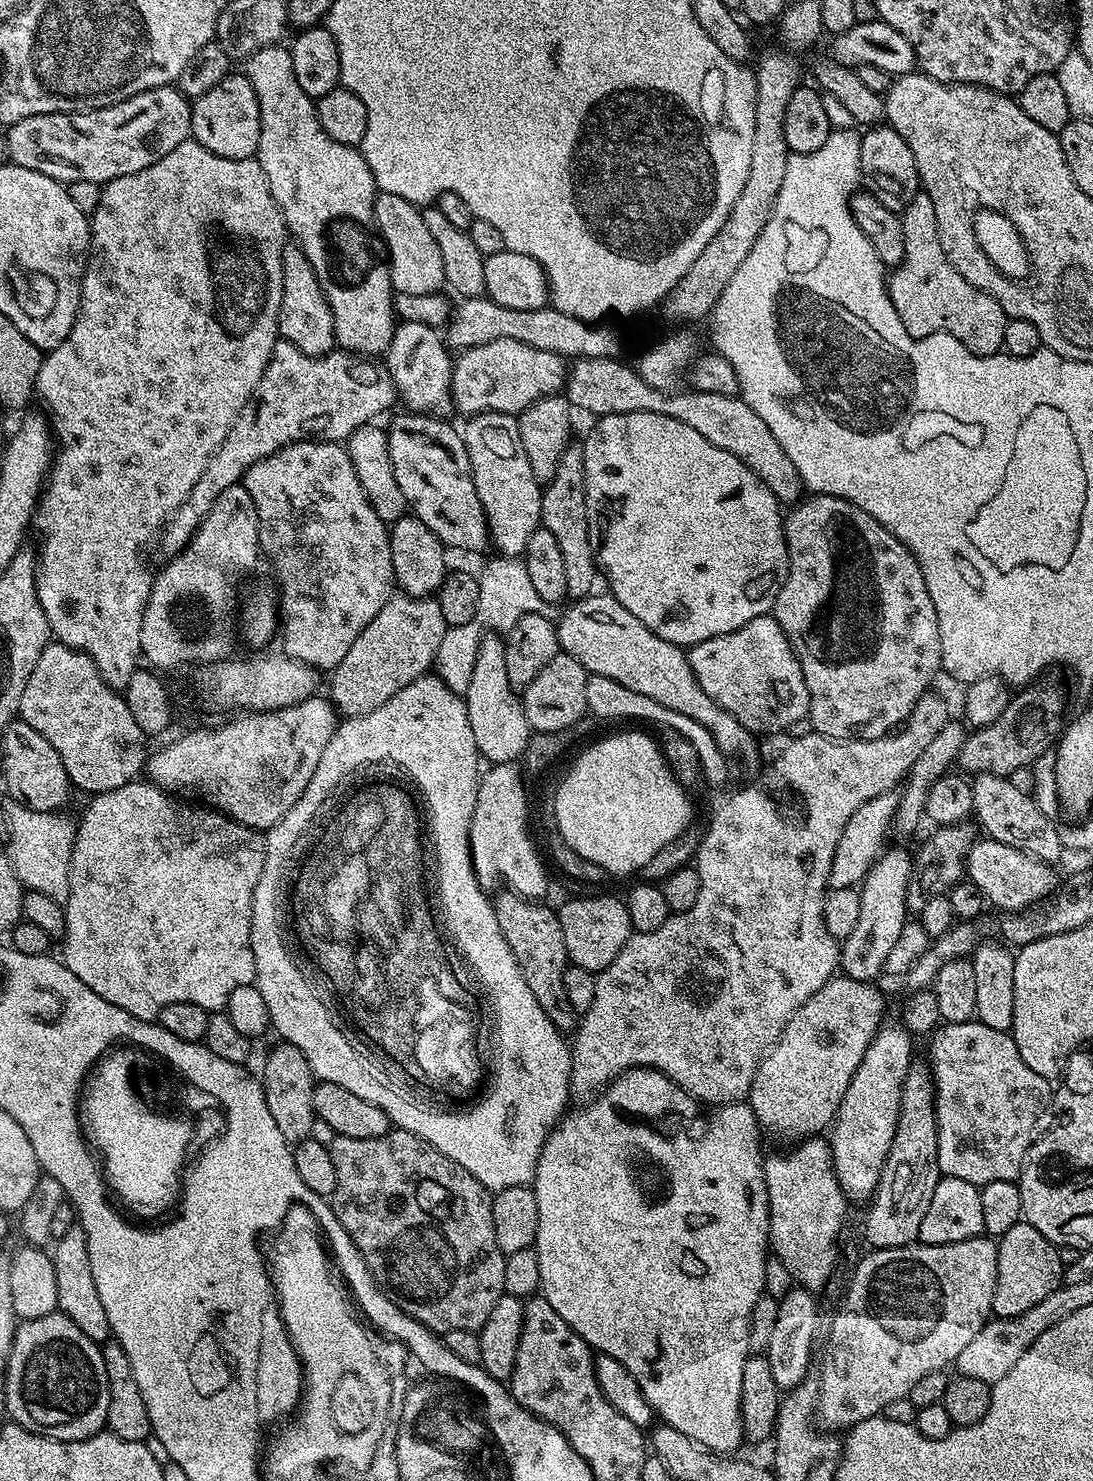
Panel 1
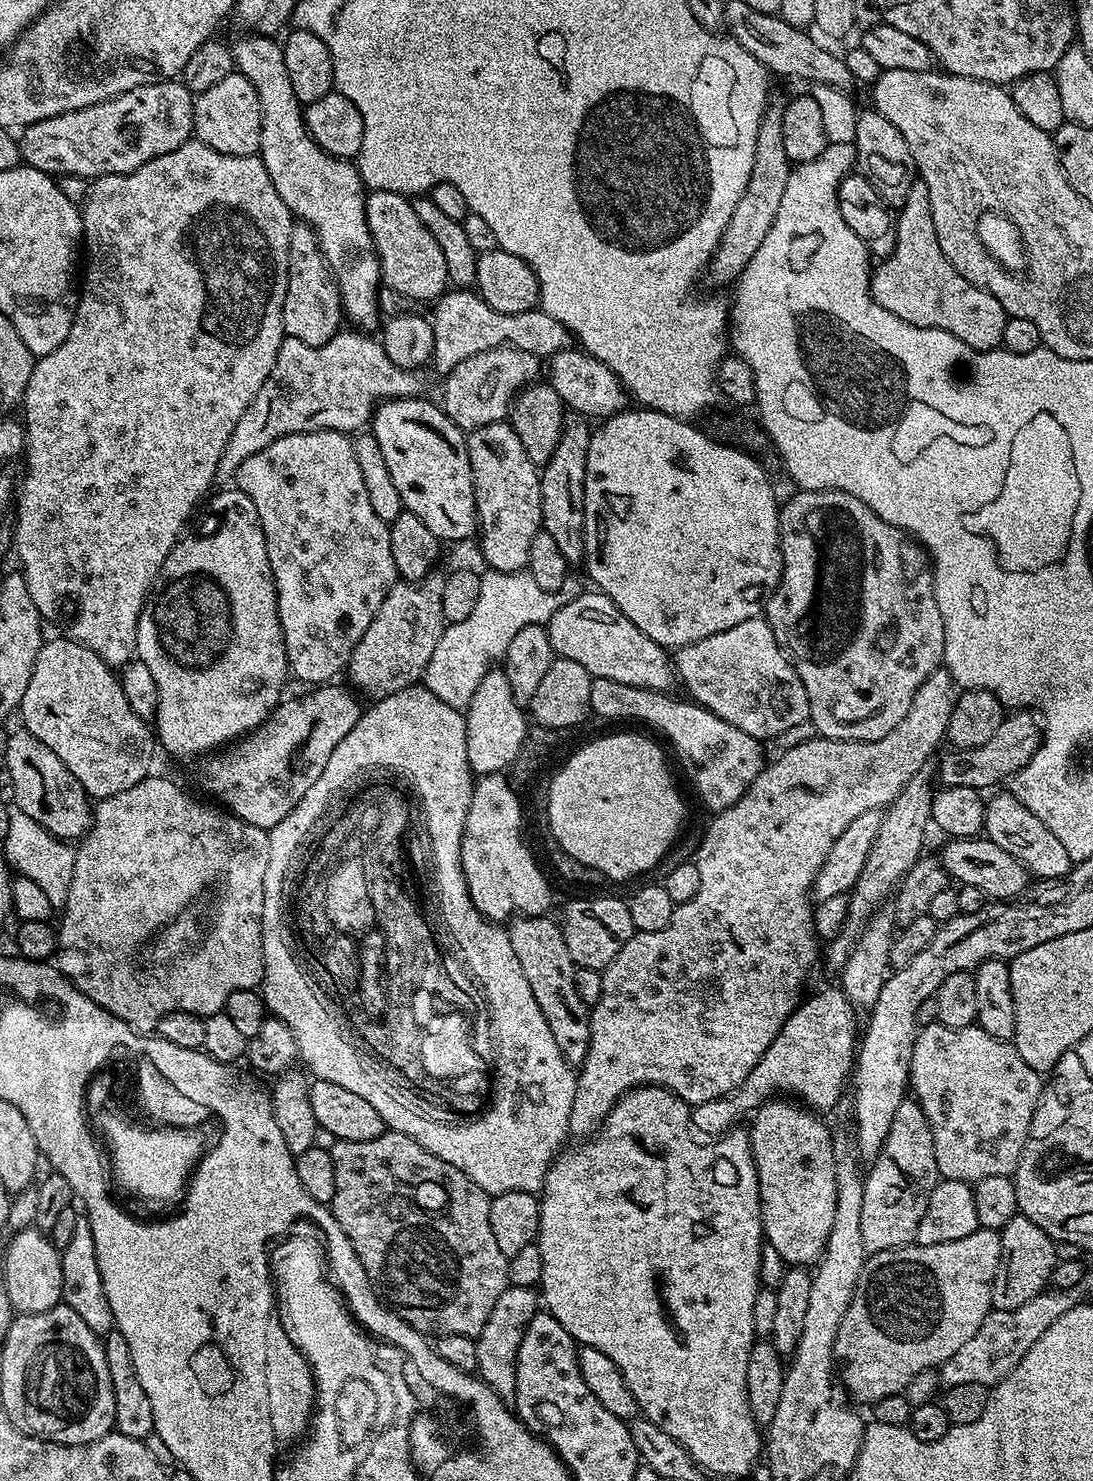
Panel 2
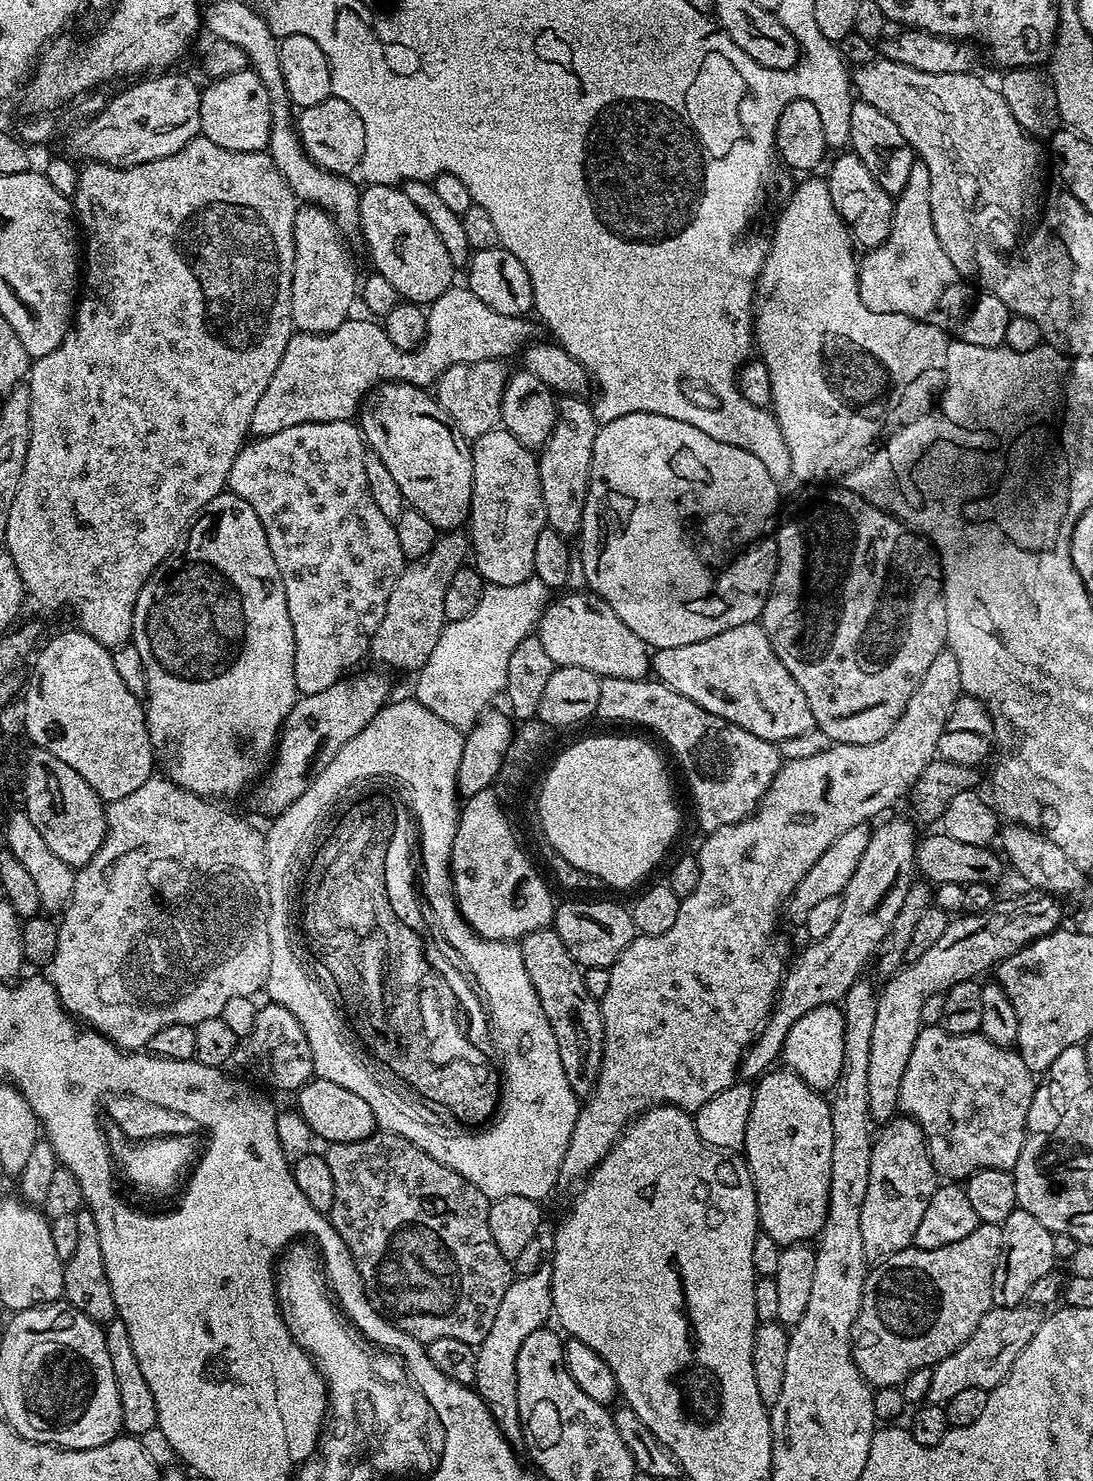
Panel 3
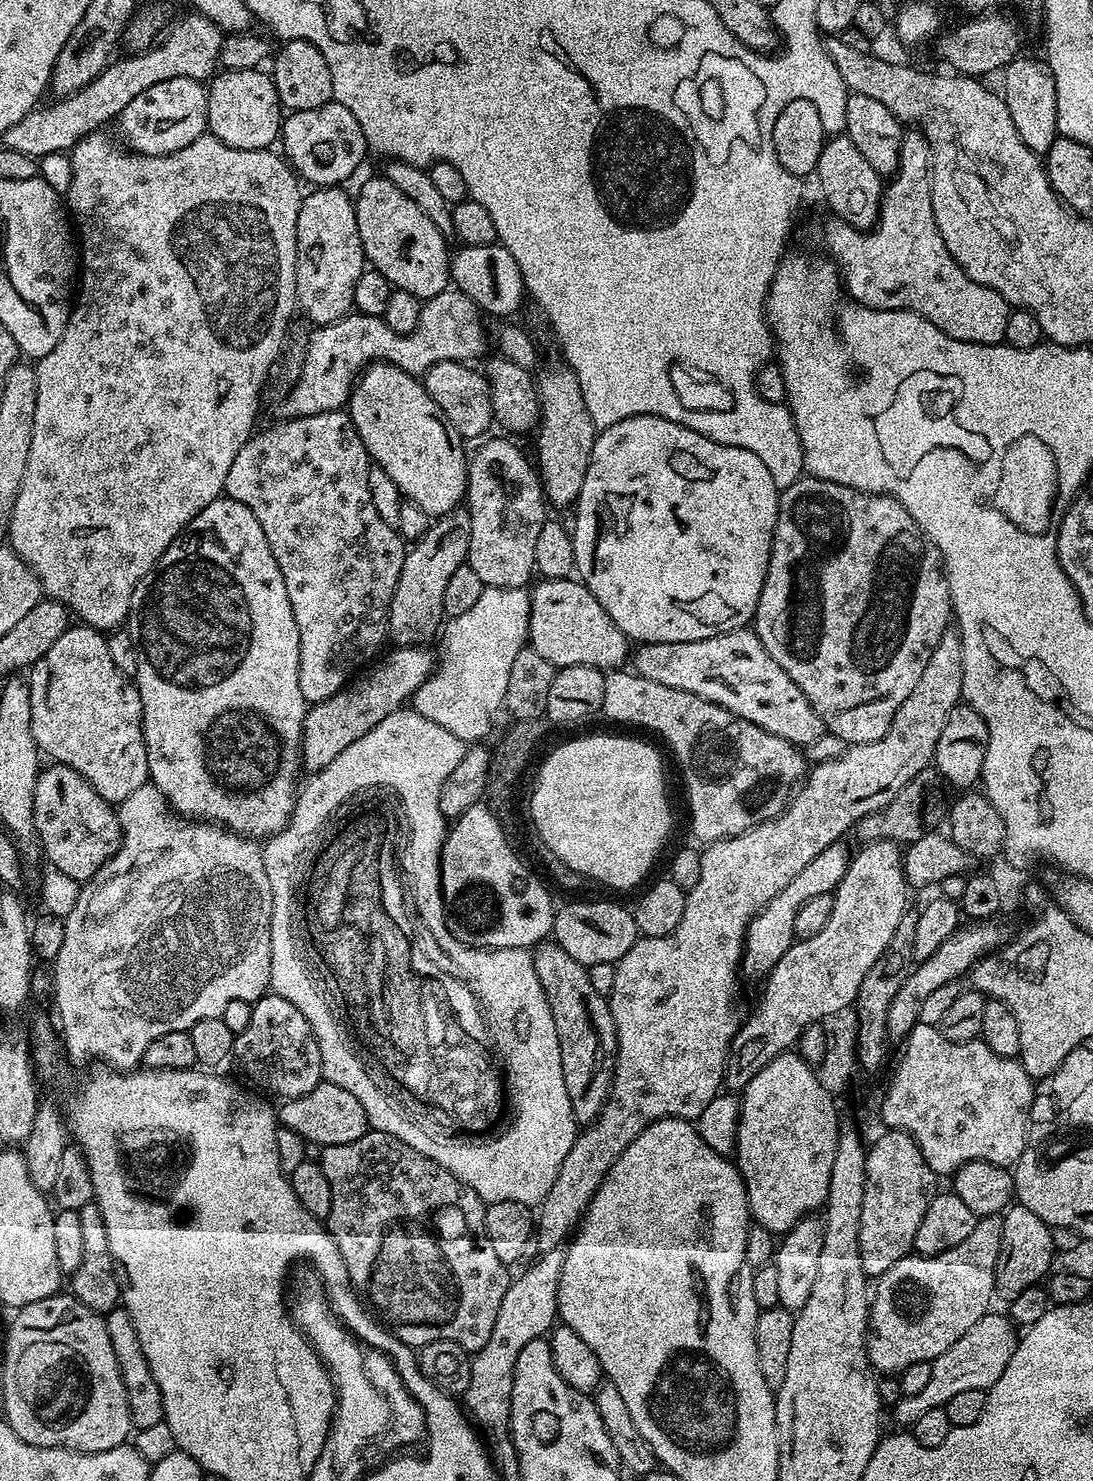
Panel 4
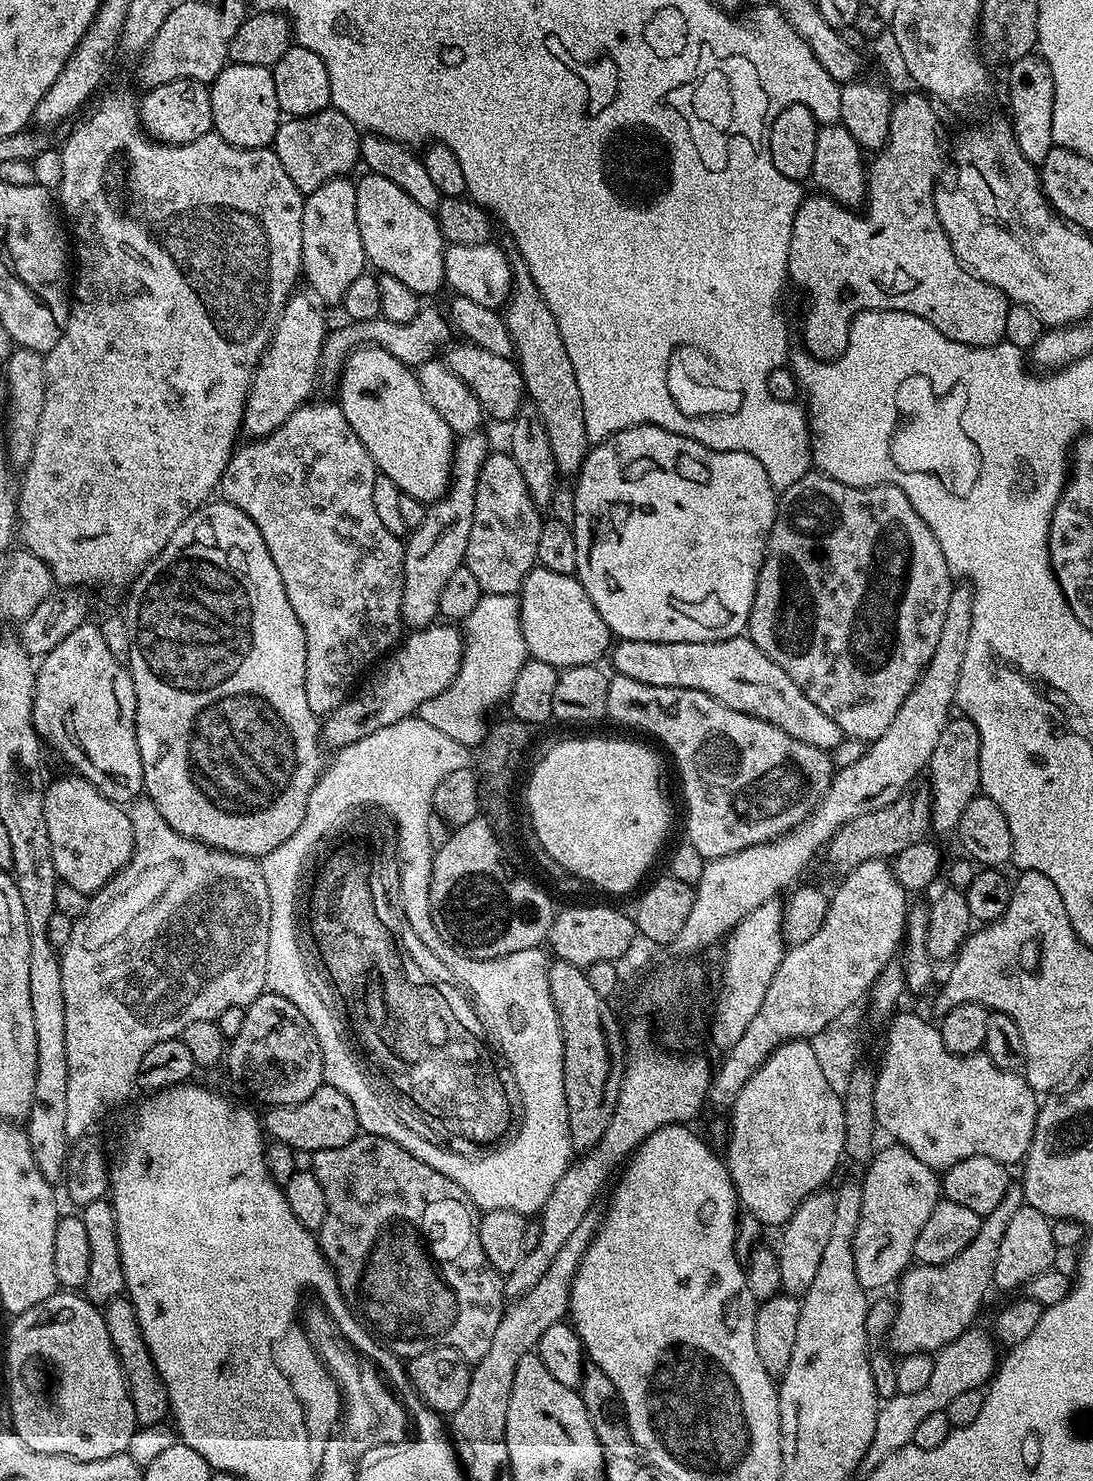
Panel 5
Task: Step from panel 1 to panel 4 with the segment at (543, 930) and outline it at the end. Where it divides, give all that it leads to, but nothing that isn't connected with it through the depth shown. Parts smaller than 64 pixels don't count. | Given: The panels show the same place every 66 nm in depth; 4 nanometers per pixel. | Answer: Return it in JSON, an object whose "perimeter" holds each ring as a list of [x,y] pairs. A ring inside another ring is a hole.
{"perimeter":[[[554,942],[541,943],[532,952],[532,961],[538,982],[542,982],[546,1002],[550,1002],[554,1030],[558,1030],[562,1082],[566,1082],[566,1094],[570,1094],[570,1110],[574,1110],[577,1125],[591,1125],[599,1118],[612,1091],[612,1075],[616,1065],[616,1031],[608,998],[594,990],[587,967],[574,962],[574,958],[570,958],[570,954],[566,954],[566,950]]]}

